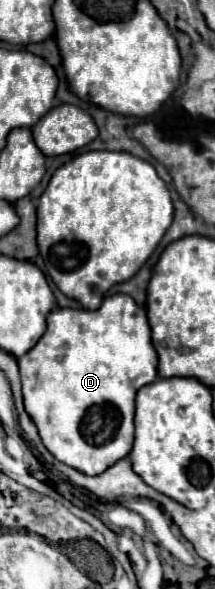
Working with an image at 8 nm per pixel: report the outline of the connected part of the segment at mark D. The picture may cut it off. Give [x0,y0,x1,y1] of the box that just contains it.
[18,293,158,475]

